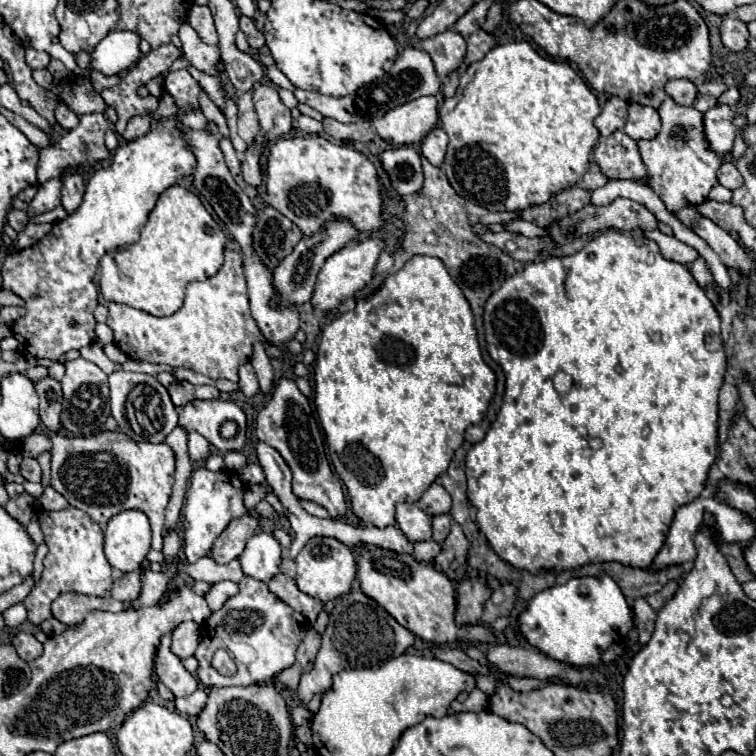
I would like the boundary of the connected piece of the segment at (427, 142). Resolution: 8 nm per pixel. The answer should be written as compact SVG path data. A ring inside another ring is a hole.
M434 128L424 140L422 140L422 156L426 156L430 160L432 166L440 166L446 154L446 146L448 146L448 136L442 128Z

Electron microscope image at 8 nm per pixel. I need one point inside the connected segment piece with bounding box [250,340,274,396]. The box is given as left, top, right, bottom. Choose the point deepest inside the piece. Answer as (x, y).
(261, 362)

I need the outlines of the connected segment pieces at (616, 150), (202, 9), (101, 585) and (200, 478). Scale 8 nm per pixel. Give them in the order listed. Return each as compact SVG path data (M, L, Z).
M620 130L608 138L600 138L594 148L594 162L608 180L640 182L648 178L648 170L636 152L636 142Z
M192 6L190 14L188 14L188 24L192 24L192 28L198 32L198 36L206 42L206 44L218 44L218 34L212 22L212 14L206 6Z
M36 508L36 520L40 522L44 542L48 546L48 554L44 558L44 570L42 578L36 582L28 598L24 600L24 606L28 610L28 620L32 624L40 624L48 620L50 604L62 594L62 592L78 592L86 596L106 596L112 588L112 570L102 550L104 534L100 526L82 510L78 508L66 508L60 512L50 512L44 508Z
M204 466L196 468L190 478L190 490L188 490L188 502L184 508L184 554L188 562L196 562L198 558L206 556L214 544L214 540L222 534L222 530L234 520L246 514L246 508L242 504L244 484L236 472L222 470L222 472L210 472Z

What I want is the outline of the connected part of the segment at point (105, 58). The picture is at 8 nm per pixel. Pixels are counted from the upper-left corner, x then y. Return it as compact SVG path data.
M110 32L90 54L92 68L100 70L106 76L114 76L128 70L140 58L138 42L140 36L136 36L136 32Z

